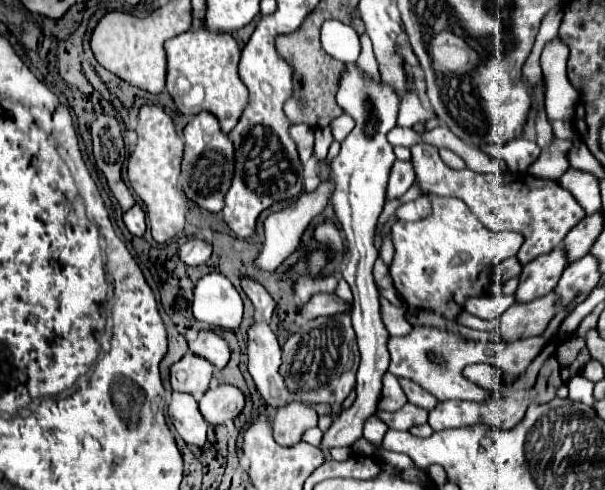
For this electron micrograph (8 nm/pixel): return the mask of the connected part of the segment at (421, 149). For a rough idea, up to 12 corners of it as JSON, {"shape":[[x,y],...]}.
{"shape":[[410,146],[426,194],[466,202],[490,230],[524,236],[528,264],[586,216],[558,182],[452,170]]}

